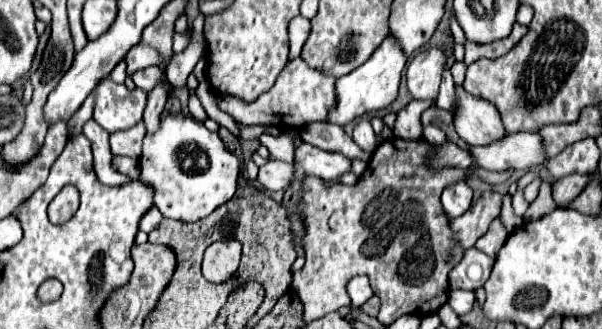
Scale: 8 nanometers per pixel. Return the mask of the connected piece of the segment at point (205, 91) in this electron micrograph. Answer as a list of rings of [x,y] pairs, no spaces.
[[[207,80],[199,83],[195,94],[200,99],[209,118],[215,120],[218,124],[222,124],[222,126],[228,126],[238,136],[237,122],[218,108],[216,94],[211,89]]]

